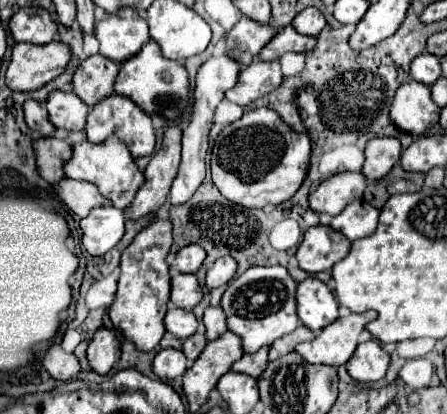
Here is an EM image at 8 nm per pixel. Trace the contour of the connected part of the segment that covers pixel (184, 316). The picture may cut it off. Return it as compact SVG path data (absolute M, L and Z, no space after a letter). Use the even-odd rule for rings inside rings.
M169 309L167 315L165 315L165 327L175 337L185 341L187 337L191 337L197 331L197 319L195 319L193 311L187 311L187 309Z

